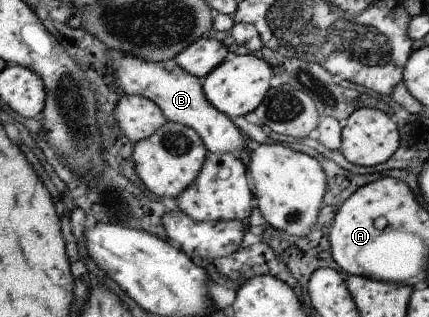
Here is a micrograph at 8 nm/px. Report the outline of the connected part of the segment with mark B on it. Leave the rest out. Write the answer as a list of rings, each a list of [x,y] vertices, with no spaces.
[[[113,52],[111,56],[115,62],[115,78],[126,95],[145,96],[155,101],[168,122],[195,129],[204,142],[205,149],[211,154],[239,155],[249,144],[253,146],[247,135],[205,97],[204,79],[185,72],[175,60],[149,62],[133,54],[113,54]]]

